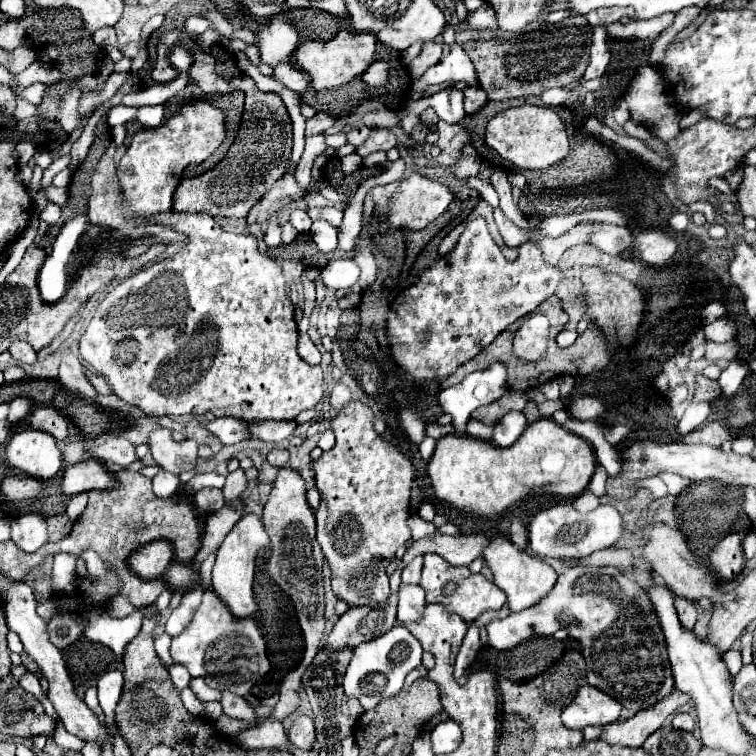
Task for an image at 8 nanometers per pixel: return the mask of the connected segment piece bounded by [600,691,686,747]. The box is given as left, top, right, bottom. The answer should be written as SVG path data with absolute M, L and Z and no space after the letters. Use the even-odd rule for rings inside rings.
M674 691L666 701L654 705L654 709L644 709L626 721L616 721L614 725L606 725L600 739L608 745L626 745L626 747L642 747L648 735L662 727L662 723L676 713L686 703L682 693Z

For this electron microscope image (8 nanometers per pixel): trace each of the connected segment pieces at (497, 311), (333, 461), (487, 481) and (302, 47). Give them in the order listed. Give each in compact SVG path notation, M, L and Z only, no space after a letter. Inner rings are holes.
M474 217L466 223L466 229L460 235L456 247L448 255L440 257L438 263L426 267L416 279L416 283L401 291L390 305L386 319L390 357L418 385L430 381L444 381L454 375L454 371L462 363L470 361L486 345L490 345L494 337L506 327L510 327L516 319L532 313L546 297L556 291L562 277L562 269L558 265L546 263L536 243L522 243L518 247L518 259L508 261L502 255L500 247L494 243L492 235L488 233L484 217Z
M350 401L334 419L332 431L336 435L336 445L330 451L324 451L320 459L314 461L316 487L322 497L322 507L326 515L316 515L318 523L318 543L326 555L326 561L332 571L332 591L338 599L348 605L370 605L386 603L390 597L390 585L386 577L386 567L394 559L398 547L410 539L408 519L408 499L414 466L396 447L386 443L384 438L374 431L374 413L360 401Z
M540 417L530 423L518 441L506 449L470 435L444 435L438 439L428 463L428 475L440 501L490 519L504 513L518 499L536 491L572 499L588 487L594 469L596 455L592 447L588 447L586 439L570 433L550 417Z
M340 31L338 39L330 41L309 40L298 45L294 51L294 65L310 77L310 87L316 91L332 89L352 81L356 75L364 73L372 61L376 51L376 35L372 33L356 33L356 31Z

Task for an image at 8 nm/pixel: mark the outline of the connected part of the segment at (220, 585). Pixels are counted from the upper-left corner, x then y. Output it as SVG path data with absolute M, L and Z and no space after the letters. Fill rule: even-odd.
M244 513L218 549L216 563L212 569L212 589L228 605L234 617L240 619L250 617L256 611L256 605L252 601L252 577L256 571L256 553L258 549L264 549L268 545L270 545L270 537L266 533L262 517L256 513Z

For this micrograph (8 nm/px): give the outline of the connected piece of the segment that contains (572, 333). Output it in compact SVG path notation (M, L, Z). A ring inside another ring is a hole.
M563 329L556 337L556 342L560 348L571 346L577 339L576 329Z

